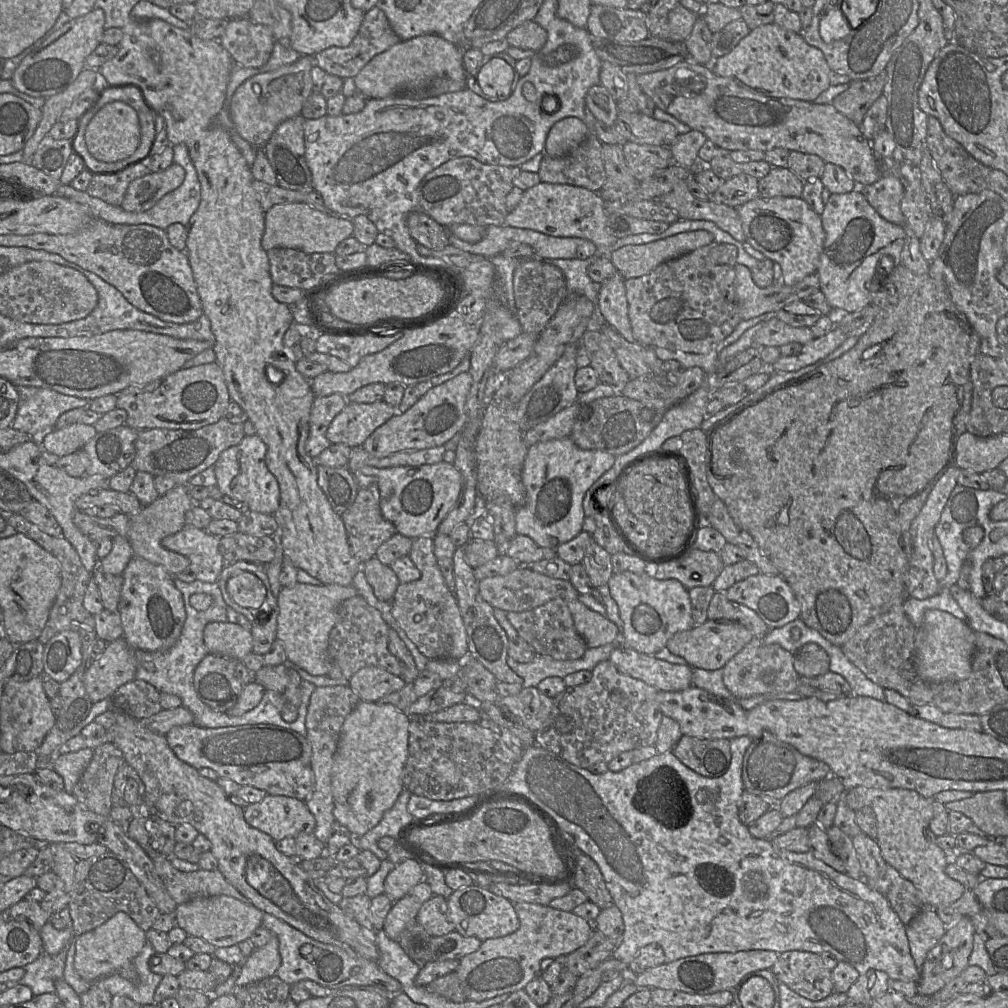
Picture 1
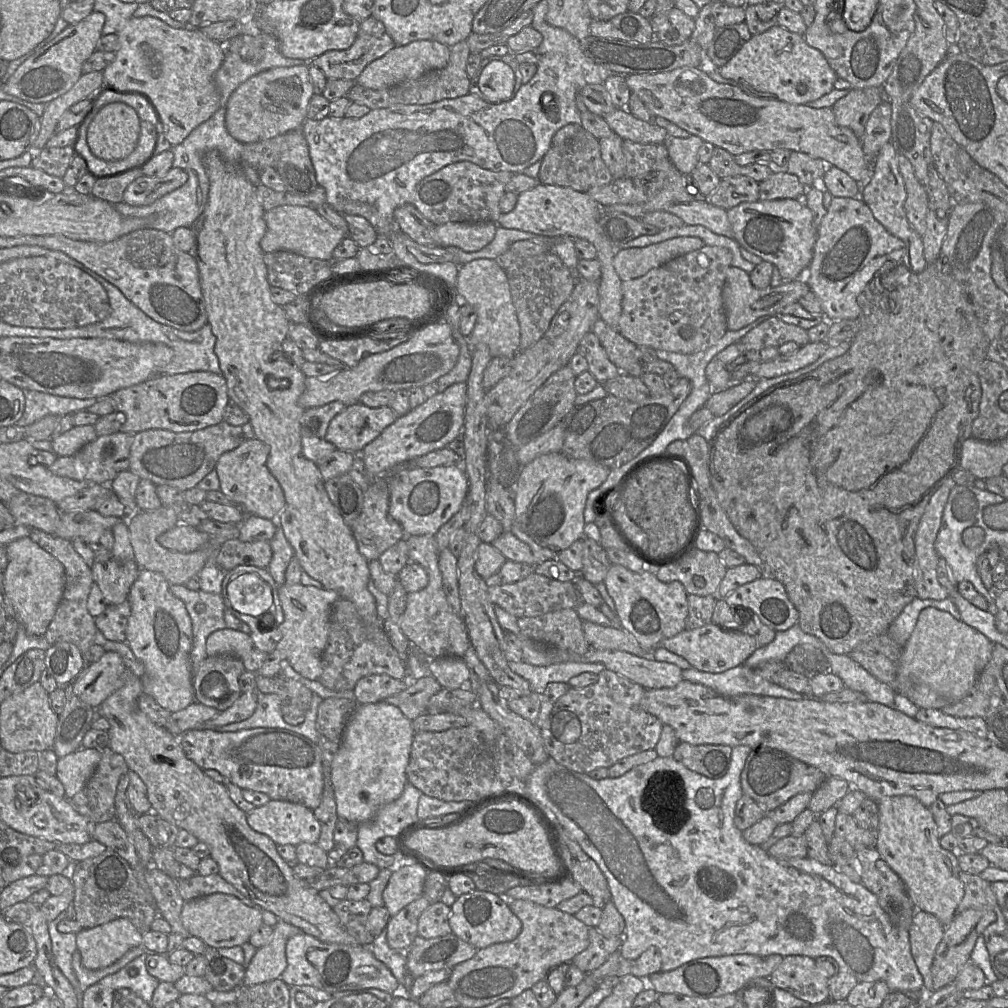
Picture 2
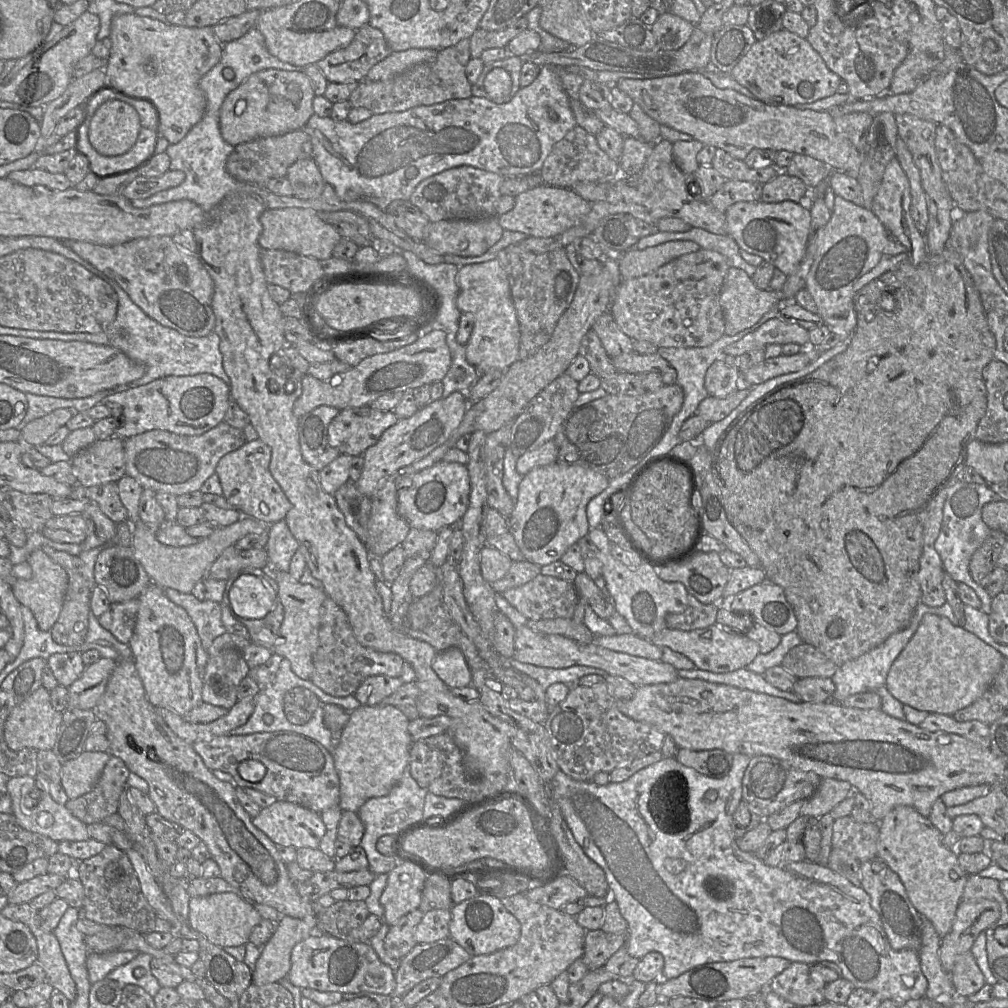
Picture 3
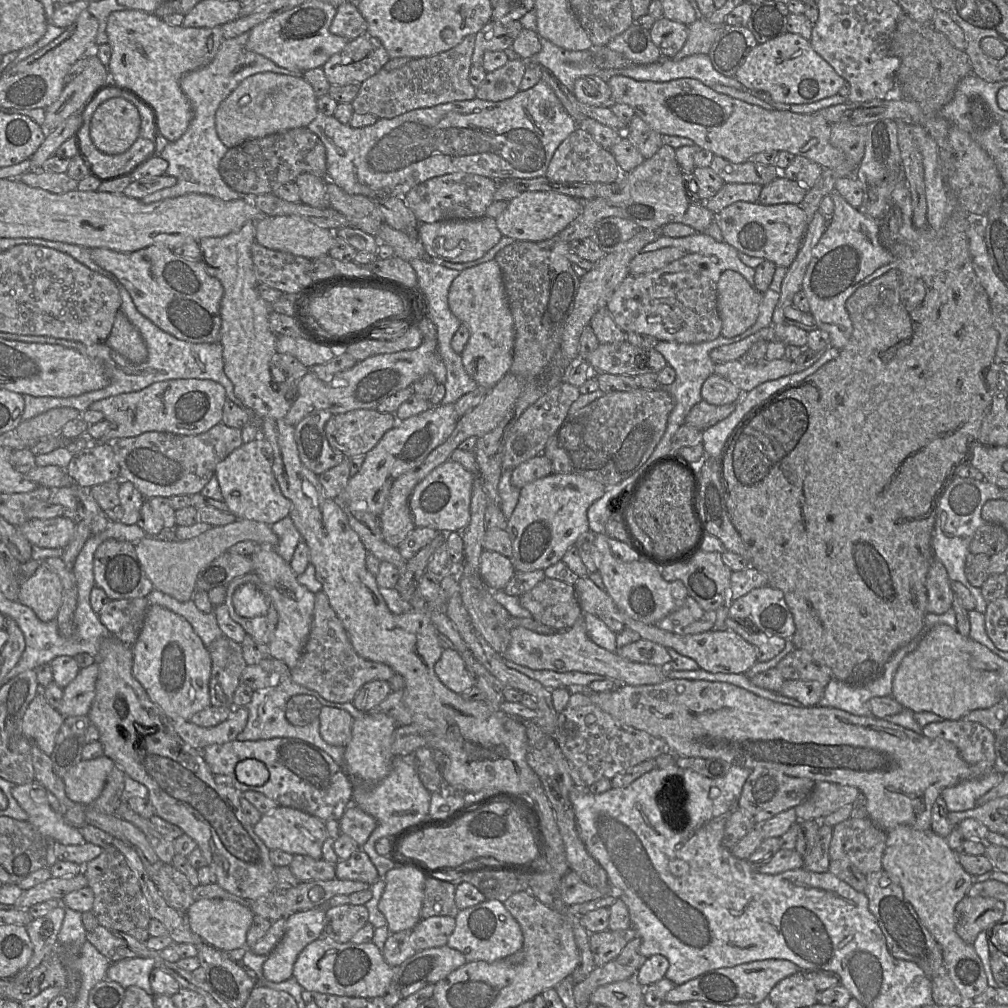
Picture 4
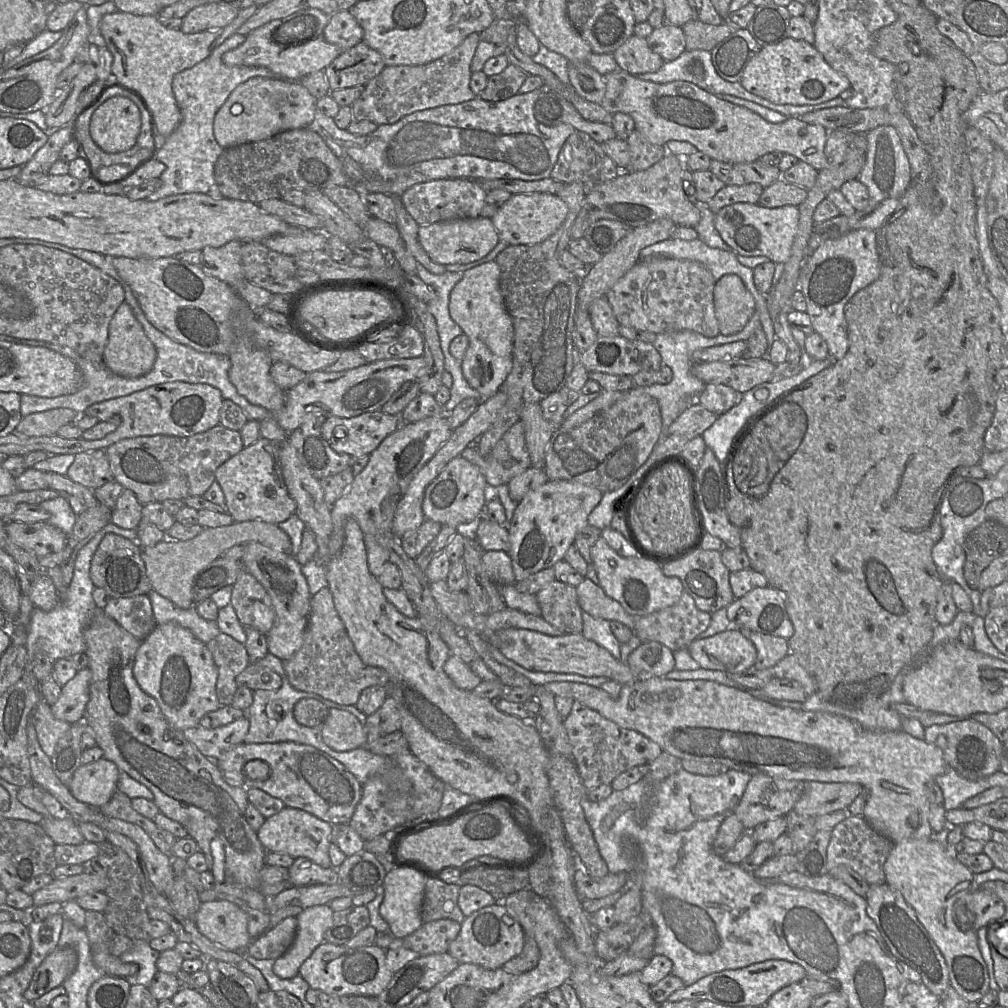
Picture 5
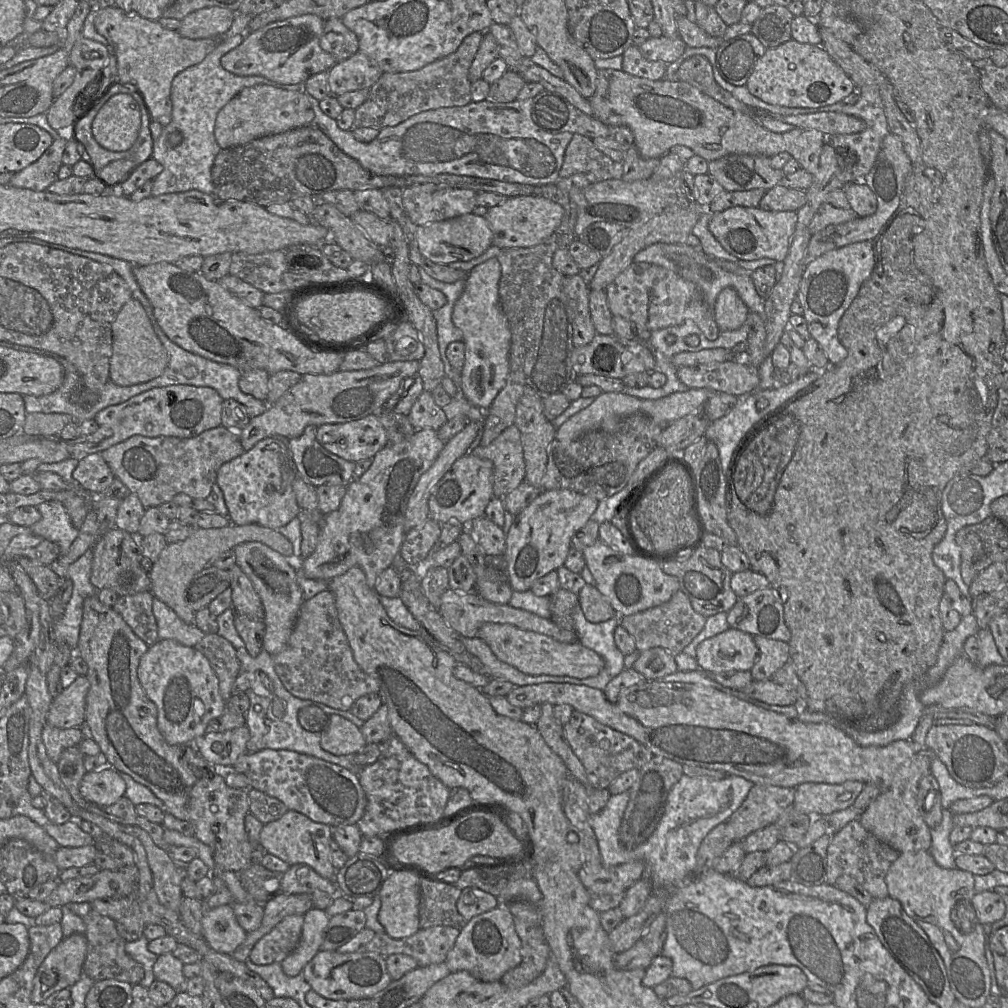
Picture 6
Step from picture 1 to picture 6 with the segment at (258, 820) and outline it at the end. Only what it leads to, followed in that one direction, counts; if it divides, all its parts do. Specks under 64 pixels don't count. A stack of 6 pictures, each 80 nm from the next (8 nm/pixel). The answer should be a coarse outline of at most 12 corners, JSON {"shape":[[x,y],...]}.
{"shape":[[288,810],[264,824],[262,852],[335,880],[331,827]]}

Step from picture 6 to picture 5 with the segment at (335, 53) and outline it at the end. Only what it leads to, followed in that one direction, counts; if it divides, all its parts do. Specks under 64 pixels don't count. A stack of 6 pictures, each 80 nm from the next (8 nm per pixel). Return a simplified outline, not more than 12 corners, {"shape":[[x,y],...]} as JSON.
{"shape":[[349,10],[330,16],[324,37],[345,51],[364,31]]}

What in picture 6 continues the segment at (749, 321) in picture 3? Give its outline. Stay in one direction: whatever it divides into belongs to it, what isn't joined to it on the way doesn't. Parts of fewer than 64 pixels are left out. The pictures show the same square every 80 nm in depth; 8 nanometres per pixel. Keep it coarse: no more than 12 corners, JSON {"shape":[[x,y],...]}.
{"shape":[[733,287],[714,305],[720,331],[739,329],[749,314]]}

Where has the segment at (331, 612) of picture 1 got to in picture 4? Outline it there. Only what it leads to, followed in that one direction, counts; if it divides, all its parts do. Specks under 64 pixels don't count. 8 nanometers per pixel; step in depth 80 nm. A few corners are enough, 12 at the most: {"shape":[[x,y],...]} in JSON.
{"shape":[[274,547],[251,555],[278,613],[270,656],[294,668],[307,643],[315,593]]}

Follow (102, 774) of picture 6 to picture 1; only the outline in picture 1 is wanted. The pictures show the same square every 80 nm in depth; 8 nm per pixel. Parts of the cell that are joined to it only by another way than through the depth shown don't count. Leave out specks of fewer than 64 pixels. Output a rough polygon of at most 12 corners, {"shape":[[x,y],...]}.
{"shape":[[92,748],[56,754],[53,768],[72,793]]}

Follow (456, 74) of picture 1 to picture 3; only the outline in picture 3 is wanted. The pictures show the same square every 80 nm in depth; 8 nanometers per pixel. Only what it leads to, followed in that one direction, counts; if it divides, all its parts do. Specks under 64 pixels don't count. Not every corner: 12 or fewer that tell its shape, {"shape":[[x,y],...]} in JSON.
{"shape":[[427,48],[392,51],[366,79],[388,80],[416,64],[435,60]]}

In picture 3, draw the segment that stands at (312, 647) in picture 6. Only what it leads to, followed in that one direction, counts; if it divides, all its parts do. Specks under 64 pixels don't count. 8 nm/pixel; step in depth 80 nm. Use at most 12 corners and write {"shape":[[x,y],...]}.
{"shape":[[321,607],[310,681],[329,695],[370,676],[399,678],[404,659],[361,645],[344,610]]}

